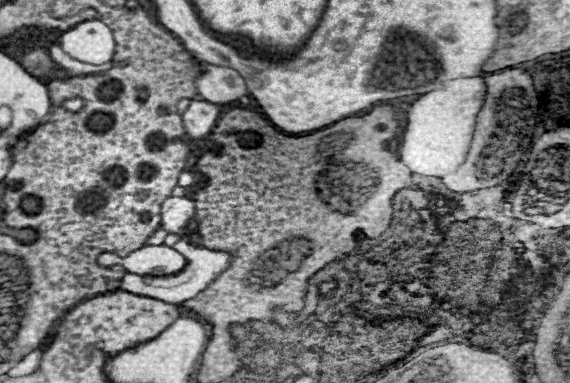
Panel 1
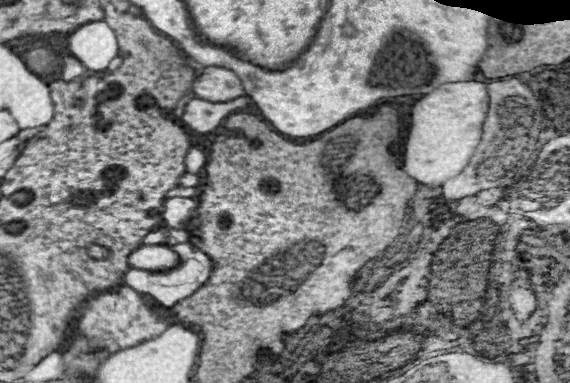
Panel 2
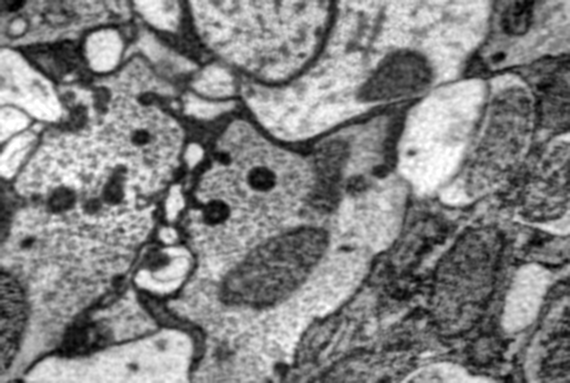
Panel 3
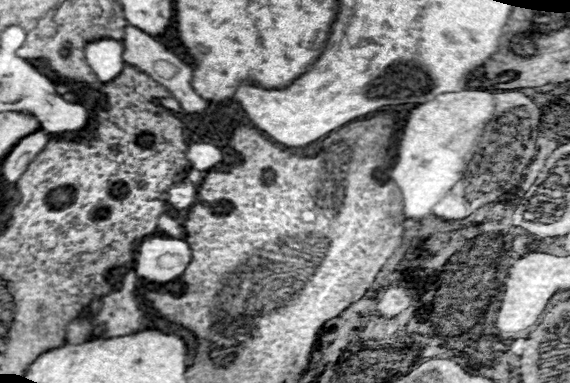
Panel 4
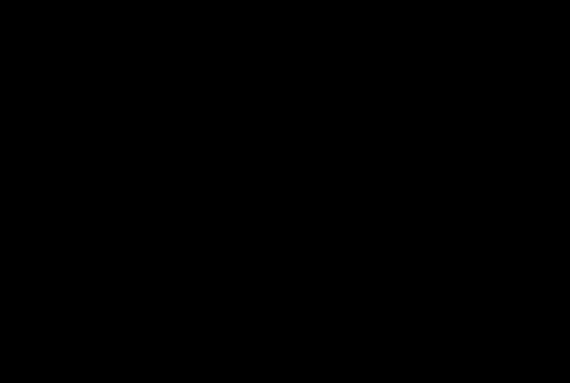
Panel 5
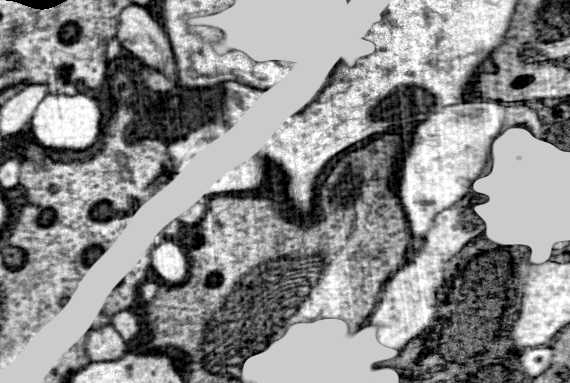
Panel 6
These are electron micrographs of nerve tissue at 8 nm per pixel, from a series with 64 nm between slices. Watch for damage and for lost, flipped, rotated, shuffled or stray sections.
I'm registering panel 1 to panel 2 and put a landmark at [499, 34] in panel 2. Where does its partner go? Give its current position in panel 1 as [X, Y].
[505, 28]

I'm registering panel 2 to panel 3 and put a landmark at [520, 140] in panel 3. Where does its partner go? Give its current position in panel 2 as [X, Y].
[525, 146]

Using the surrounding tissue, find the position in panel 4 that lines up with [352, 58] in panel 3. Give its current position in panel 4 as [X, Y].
[356, 51]

